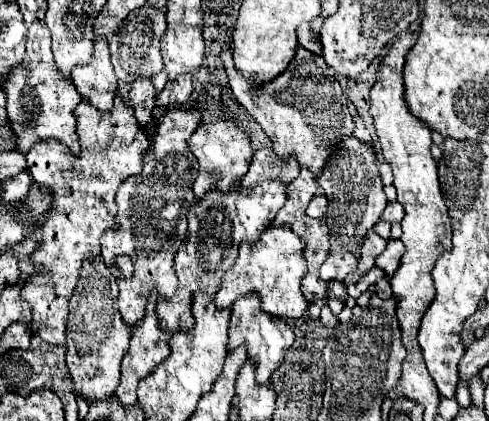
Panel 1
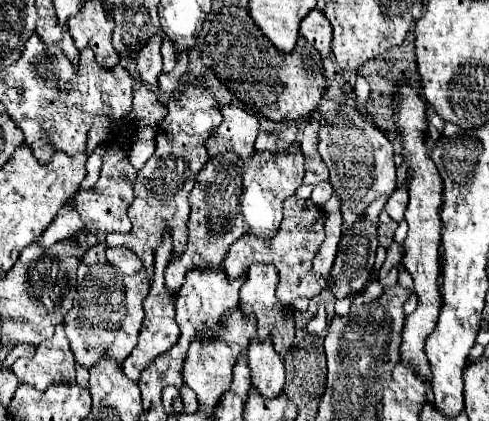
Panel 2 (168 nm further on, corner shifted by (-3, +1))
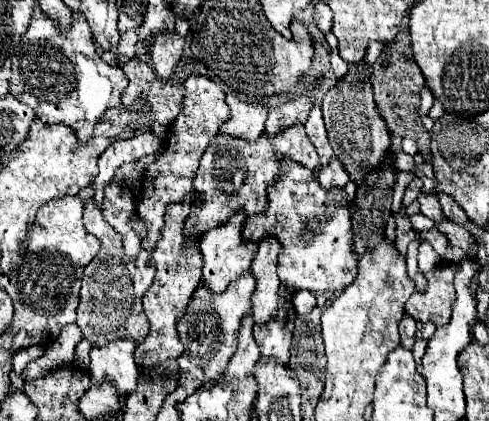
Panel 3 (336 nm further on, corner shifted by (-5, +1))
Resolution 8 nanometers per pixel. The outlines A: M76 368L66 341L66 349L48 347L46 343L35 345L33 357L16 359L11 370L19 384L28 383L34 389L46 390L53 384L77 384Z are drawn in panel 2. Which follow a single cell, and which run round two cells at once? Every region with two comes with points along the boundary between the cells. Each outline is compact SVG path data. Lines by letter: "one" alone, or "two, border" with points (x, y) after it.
A: one

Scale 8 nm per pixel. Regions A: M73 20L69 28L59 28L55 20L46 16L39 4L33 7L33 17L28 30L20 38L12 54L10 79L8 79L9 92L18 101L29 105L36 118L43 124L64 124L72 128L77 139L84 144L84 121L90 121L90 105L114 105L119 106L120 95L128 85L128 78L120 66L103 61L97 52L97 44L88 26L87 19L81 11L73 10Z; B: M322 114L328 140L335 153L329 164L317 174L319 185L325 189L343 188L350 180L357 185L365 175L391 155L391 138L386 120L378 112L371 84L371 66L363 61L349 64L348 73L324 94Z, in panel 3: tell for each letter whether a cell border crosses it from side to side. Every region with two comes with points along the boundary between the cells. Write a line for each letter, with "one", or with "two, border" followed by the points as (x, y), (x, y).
A: one
B: two, border (335, 156), (342, 163), (350, 179)

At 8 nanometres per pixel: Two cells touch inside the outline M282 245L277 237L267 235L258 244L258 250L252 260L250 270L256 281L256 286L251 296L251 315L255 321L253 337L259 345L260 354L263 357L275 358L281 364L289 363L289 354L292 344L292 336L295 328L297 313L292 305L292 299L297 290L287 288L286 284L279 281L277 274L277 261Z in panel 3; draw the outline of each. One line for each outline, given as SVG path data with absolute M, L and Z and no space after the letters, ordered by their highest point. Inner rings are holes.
M267 235L258 244L258 250L252 260L250 270L256 281L251 296L251 315L255 326L265 326L278 312L281 296L277 274L277 261L282 245L277 237Z
M279 284L281 296L278 312L265 326L253 327L253 337L259 345L263 357L275 358L281 364L289 363L292 336L295 328L297 313L292 305L292 299L297 290L287 288L286 284Z

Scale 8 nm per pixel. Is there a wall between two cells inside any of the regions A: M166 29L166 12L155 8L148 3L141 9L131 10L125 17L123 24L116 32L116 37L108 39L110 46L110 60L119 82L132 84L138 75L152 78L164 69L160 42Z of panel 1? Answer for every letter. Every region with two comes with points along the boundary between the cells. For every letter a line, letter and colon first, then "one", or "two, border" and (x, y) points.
A: one

